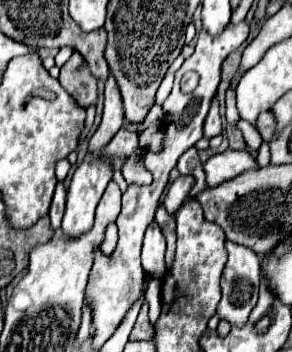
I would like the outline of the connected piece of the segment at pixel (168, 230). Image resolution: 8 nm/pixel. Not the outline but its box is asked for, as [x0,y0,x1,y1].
[154,204,176,269]

